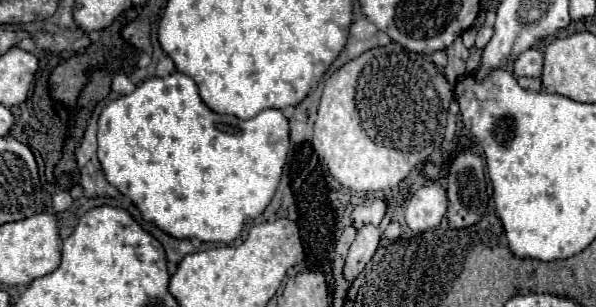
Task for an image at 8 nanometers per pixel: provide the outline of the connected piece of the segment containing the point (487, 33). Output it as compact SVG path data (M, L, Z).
M481 25L481 27L477 29L477 41L475 41L475 47L477 47L477 49L483 49L483 47L489 43L491 35L493 35L493 27L491 27L491 25Z

